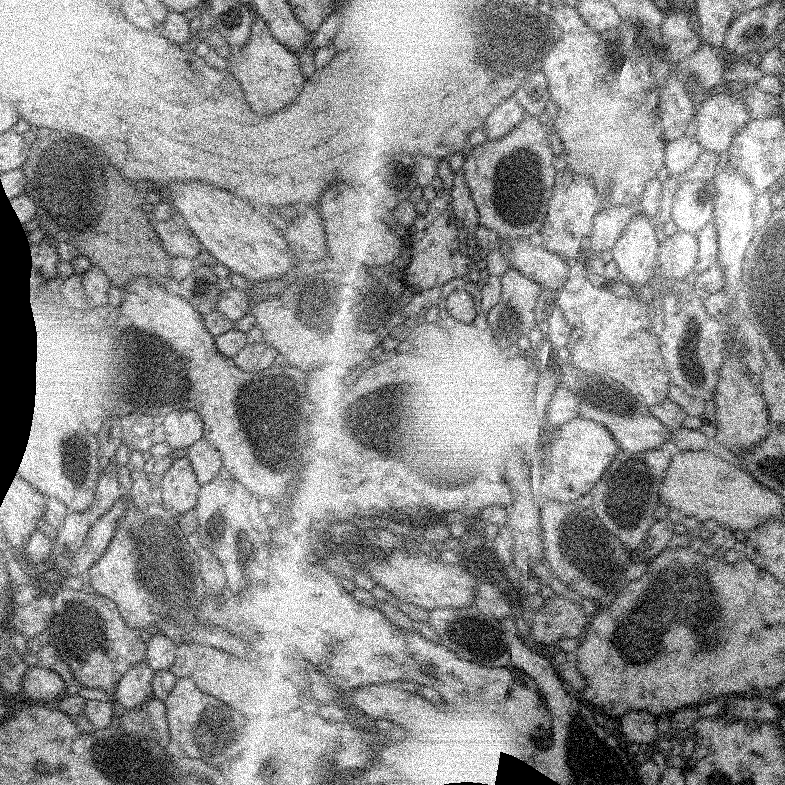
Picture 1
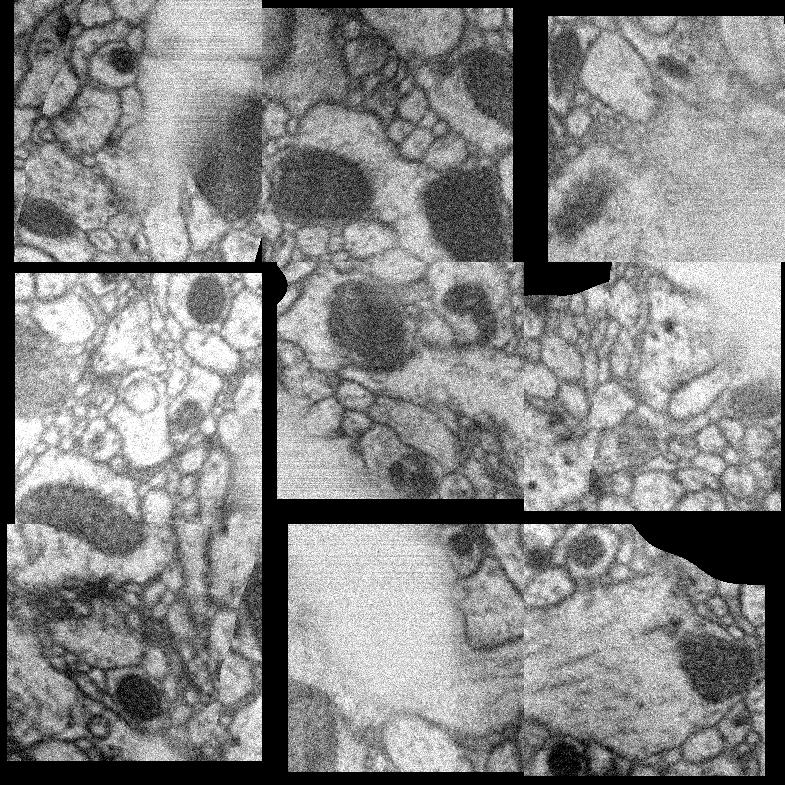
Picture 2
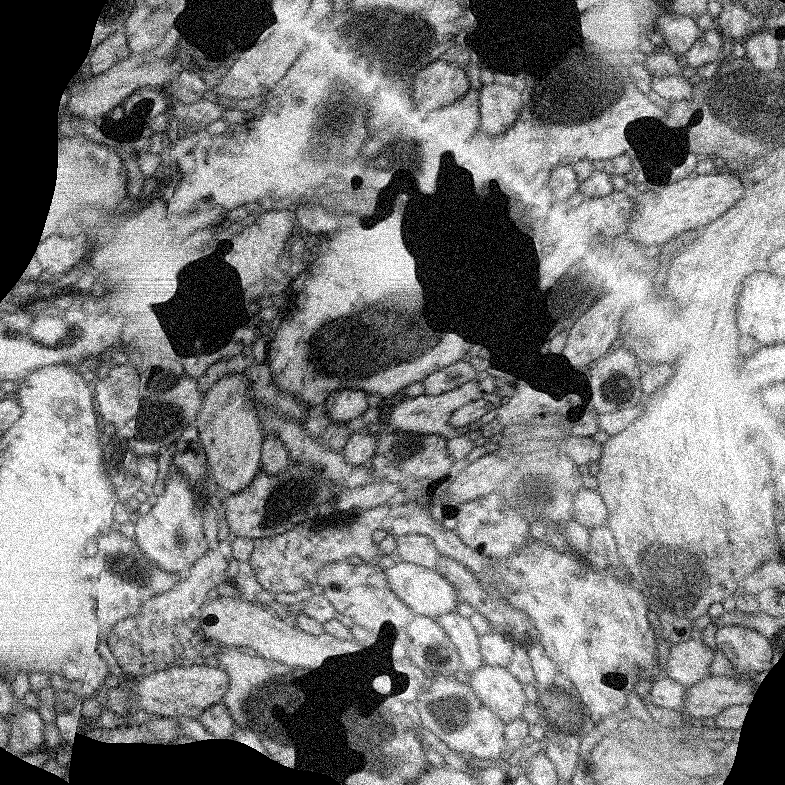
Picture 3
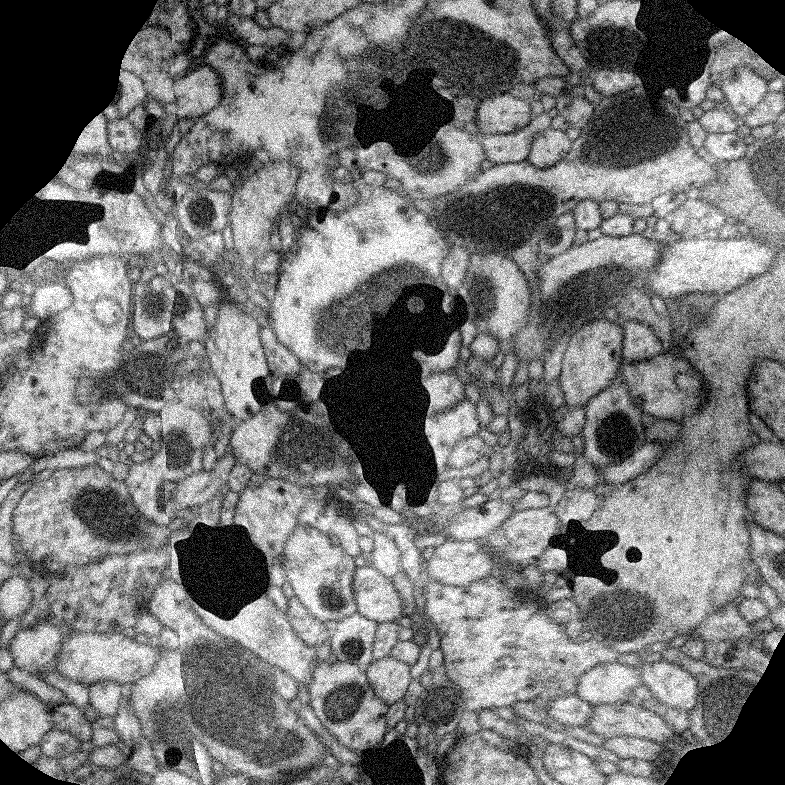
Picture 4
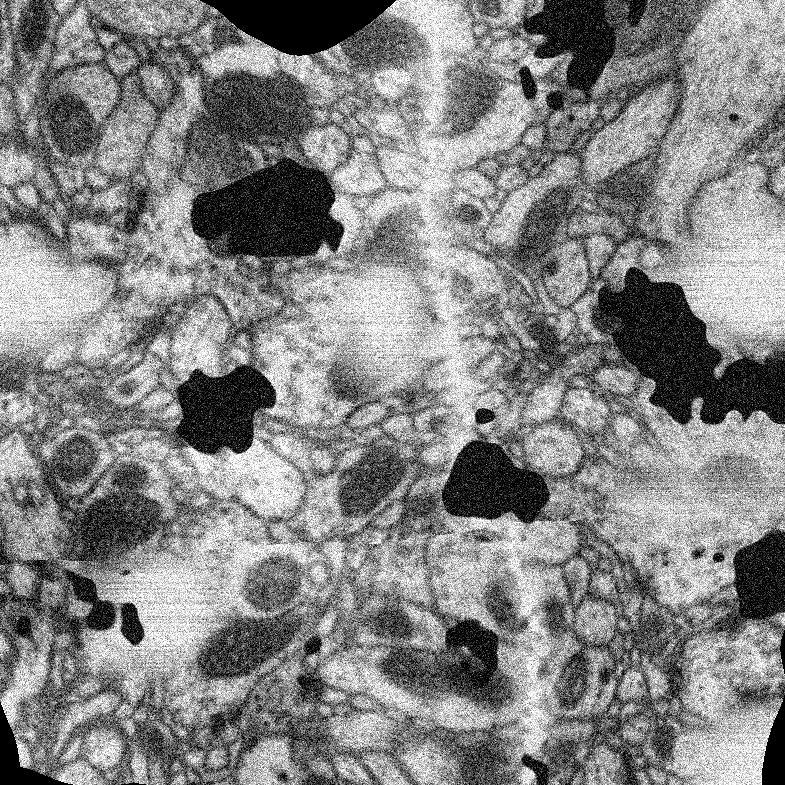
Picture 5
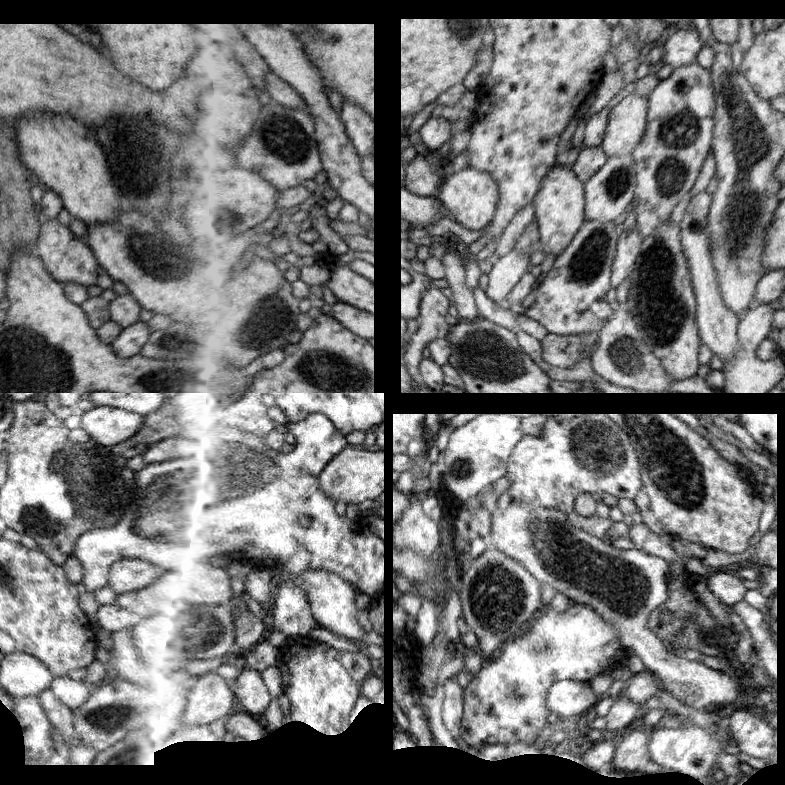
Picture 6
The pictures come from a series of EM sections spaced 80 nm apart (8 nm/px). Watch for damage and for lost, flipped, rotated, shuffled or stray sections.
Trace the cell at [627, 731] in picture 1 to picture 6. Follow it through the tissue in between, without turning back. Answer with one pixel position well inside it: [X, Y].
[570, 698]

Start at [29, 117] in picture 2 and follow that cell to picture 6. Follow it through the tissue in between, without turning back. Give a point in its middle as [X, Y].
[507, 272]

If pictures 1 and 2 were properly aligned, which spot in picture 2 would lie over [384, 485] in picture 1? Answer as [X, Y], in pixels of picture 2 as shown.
[63, 557]

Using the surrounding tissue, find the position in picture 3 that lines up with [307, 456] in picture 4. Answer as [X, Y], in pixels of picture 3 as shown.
[301, 502]

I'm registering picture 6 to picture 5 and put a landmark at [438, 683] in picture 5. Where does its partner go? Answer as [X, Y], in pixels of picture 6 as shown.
[656, 308]

